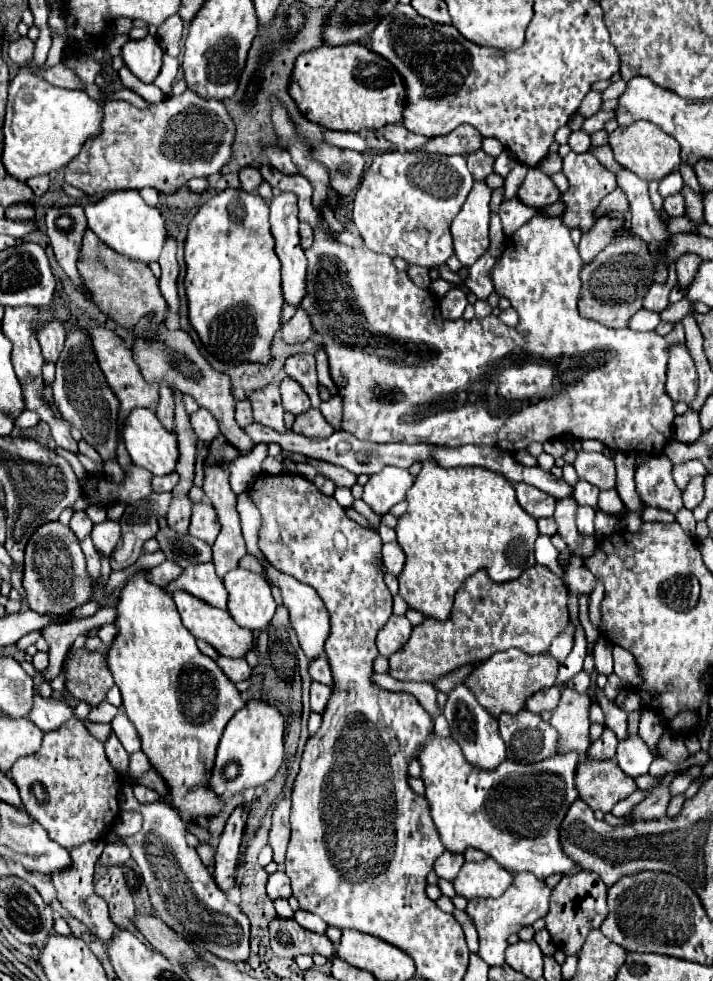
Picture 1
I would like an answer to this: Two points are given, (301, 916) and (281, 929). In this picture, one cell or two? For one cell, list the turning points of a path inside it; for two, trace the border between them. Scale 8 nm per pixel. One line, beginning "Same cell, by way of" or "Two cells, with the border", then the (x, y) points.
Two cells, with the border (293, 919), (296, 919), (296, 922), (300, 924), (302, 928), (305, 928), (310, 932), (317, 932), (318, 934), (326, 933)

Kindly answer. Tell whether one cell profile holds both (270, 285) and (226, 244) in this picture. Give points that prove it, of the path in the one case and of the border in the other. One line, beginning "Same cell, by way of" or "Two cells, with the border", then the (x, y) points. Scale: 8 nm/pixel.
Same cell, by way of (239, 266)

